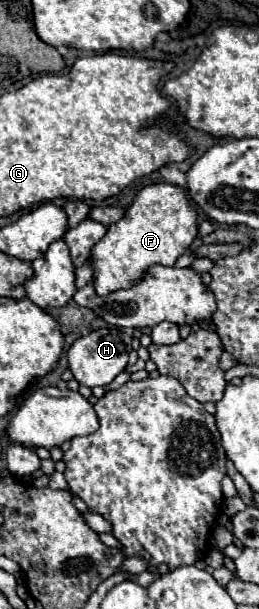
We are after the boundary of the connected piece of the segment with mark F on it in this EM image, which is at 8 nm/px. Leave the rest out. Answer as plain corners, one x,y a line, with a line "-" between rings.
159,182
145,186
133,198
123,218
109,224
105,236
91,248
93,286
99,296
129,288
139,282
153,264
175,266
177,258
189,250
197,238
197,212
189,204
183,188

